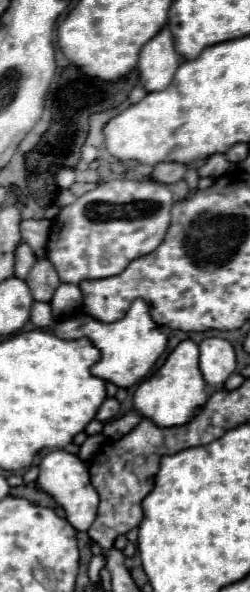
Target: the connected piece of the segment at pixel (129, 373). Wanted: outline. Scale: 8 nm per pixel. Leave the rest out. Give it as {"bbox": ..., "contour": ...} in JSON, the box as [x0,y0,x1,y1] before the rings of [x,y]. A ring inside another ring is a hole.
{"bbox":[54,298,168,388],"contour":[[[140,298],[134,300],[130,310],[124,314],[124,318],[120,318],[116,322],[100,322],[88,314],[78,314],[74,318],[60,320],[58,324],[54,328],[56,336],[60,336],[64,340],[90,338],[94,342],[94,346],[102,352],[102,358],[92,366],[92,374],[102,380],[114,382],[120,388],[130,388],[130,386],[138,384],[138,380],[148,376],[148,372],[154,368],[156,360],[160,358],[160,354],[166,350],[166,344],[168,344],[166,328],[152,320],[148,304]]]}

